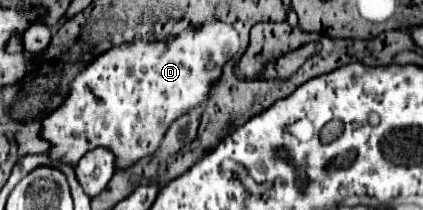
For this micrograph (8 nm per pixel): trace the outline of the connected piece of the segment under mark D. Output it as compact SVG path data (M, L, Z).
M206 20L200 26L192 26L178 36L170 36L170 46L204 46L204 48L138 48L134 44L122 44L106 50L96 56L84 72L80 72L80 80L76 78L70 84L70 94L62 106L58 106L50 116L46 116L40 124L40 138L50 144L48 156L54 160L62 160L70 166L78 164L86 152L104 146L114 154L114 166L120 170L130 168L140 158L150 156L158 150L166 130L170 124L182 114L200 108L206 104L214 82L220 80L224 64L240 50L238 32L220 20Z

